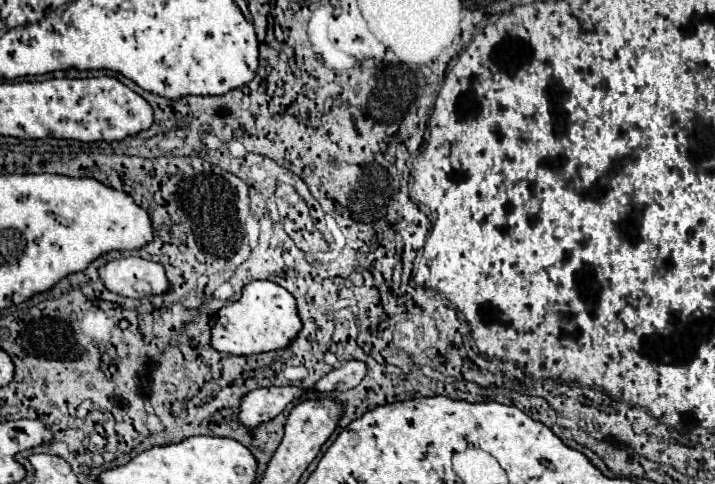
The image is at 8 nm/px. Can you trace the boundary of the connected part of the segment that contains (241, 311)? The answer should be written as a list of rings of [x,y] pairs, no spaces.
[[[250,281],[238,301],[216,313],[216,321],[210,327],[210,345],[232,355],[254,355],[286,347],[300,329],[302,321],[296,313],[296,301],[284,287],[272,281]]]

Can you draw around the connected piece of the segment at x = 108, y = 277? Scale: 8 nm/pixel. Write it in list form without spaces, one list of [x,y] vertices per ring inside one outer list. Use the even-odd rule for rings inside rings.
[[[142,257],[112,259],[98,269],[98,275],[108,291],[124,297],[140,299],[152,295],[152,291],[156,295],[168,289],[164,267]]]

